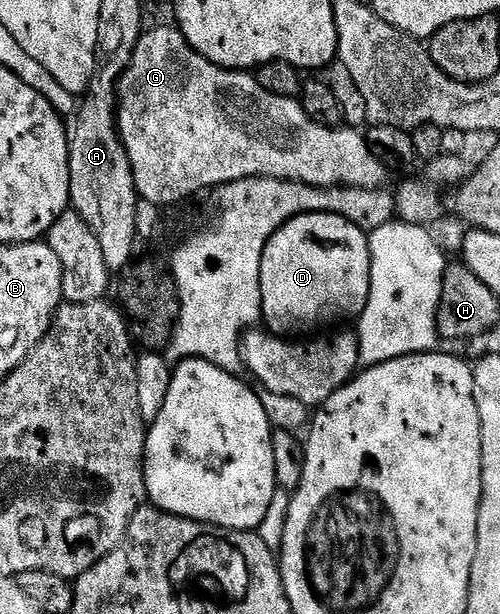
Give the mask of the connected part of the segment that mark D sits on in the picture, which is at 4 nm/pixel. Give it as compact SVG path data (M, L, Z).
M328 210L302 212L288 220L274 234L263 250L259 270L261 283L261 318L264 327L275 336L293 338L298 334L313 334L324 324L345 320L348 316L360 317L367 306L371 290L371 250L366 232L347 218Z

